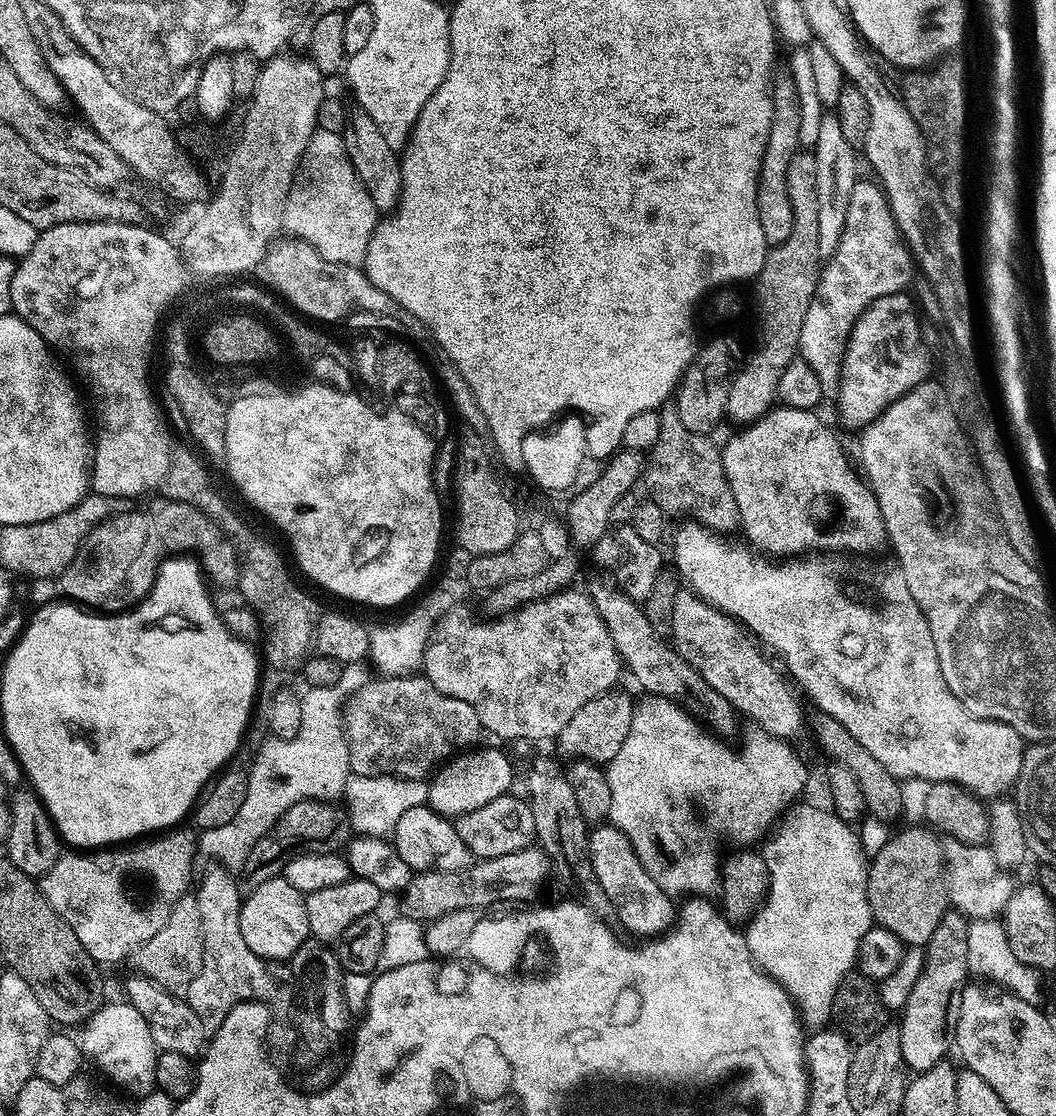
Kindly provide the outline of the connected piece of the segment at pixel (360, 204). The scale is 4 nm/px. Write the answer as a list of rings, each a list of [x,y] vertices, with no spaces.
[[[317,128],[312,133],[310,142],[304,151],[304,159],[300,161],[296,169],[296,176],[292,180],[292,189],[286,198],[284,207],[283,227],[289,228],[291,235],[297,240],[304,240],[326,262],[338,262],[339,264],[363,265],[366,246],[372,237],[372,231],[378,223],[378,210],[350,158],[346,154],[344,137],[338,133],[330,133],[327,130]]]

